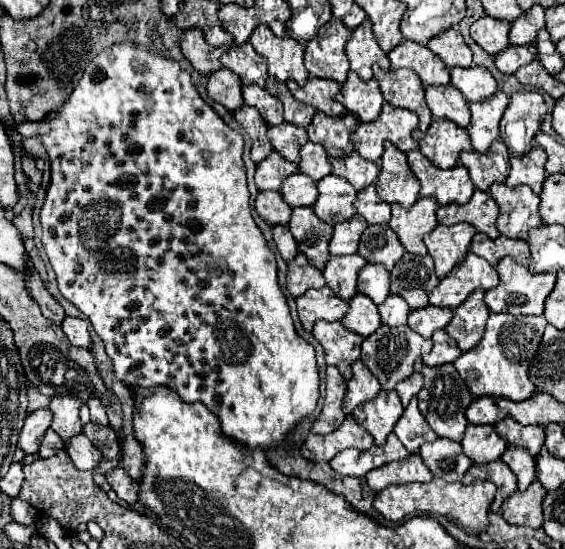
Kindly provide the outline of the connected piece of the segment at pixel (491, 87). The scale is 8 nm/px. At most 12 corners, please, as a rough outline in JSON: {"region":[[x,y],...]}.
{"region":[[483,67],[451,69],[467,101],[485,101],[497,81]]}

